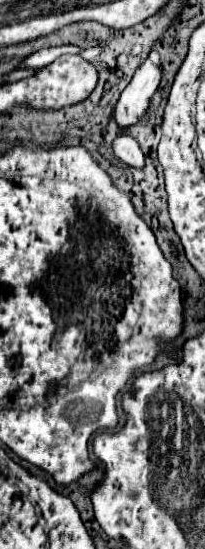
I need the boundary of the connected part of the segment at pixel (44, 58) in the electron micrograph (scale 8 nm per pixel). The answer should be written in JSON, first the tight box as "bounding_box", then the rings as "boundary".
{"bounding_box":[21,45,83,69],"boundary":[[[61,45],[61,47],[51,47],[51,49],[41,49],[33,55],[29,55],[25,59],[25,65],[21,65],[23,69],[31,69],[31,67],[45,67],[49,63],[53,63],[57,57],[65,55],[65,53],[81,53],[83,49],[77,45]]]}

